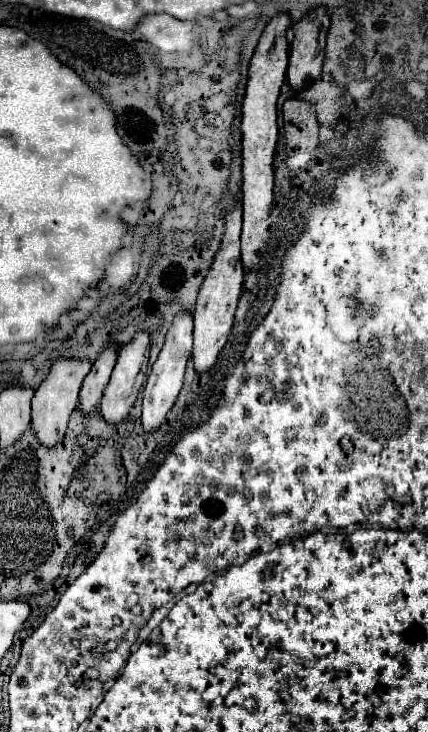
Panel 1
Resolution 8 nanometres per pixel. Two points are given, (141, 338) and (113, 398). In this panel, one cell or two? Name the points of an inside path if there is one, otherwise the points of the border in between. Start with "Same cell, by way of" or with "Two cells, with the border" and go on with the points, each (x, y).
Same cell, by way of (132, 369)

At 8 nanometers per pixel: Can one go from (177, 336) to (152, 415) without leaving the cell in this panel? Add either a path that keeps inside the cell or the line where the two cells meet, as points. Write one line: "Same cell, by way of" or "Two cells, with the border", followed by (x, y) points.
Same cell, by way of (162, 386)

